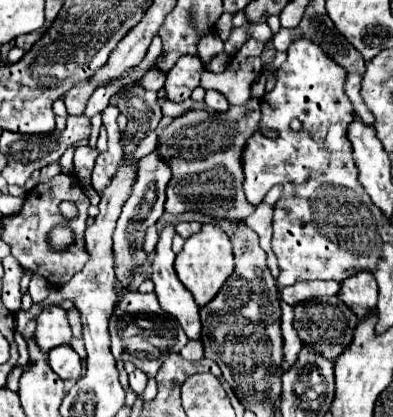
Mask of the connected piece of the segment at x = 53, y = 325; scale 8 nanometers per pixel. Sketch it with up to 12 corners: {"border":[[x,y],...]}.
{"border":[[45,307],[37,317],[35,343],[41,353],[69,345],[65,309]]}

